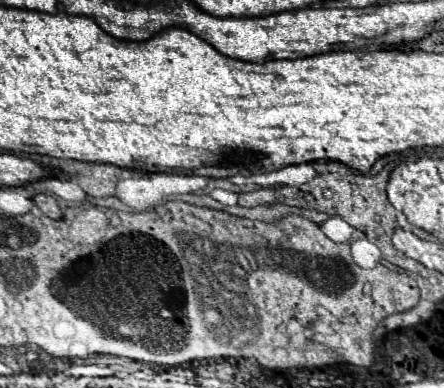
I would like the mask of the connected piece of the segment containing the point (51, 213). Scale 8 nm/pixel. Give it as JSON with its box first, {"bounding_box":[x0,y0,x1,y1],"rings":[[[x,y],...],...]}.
{"bounding_box":[34,193,62,219],"rings":[[[38,193],[38,195],[34,197],[34,203],[36,203],[38,209],[40,209],[44,215],[48,215],[48,217],[52,217],[52,219],[60,219],[60,217],[62,217],[62,211],[60,211],[60,207],[58,207],[58,203],[56,203],[54,197],[44,195],[44,193]]]}

